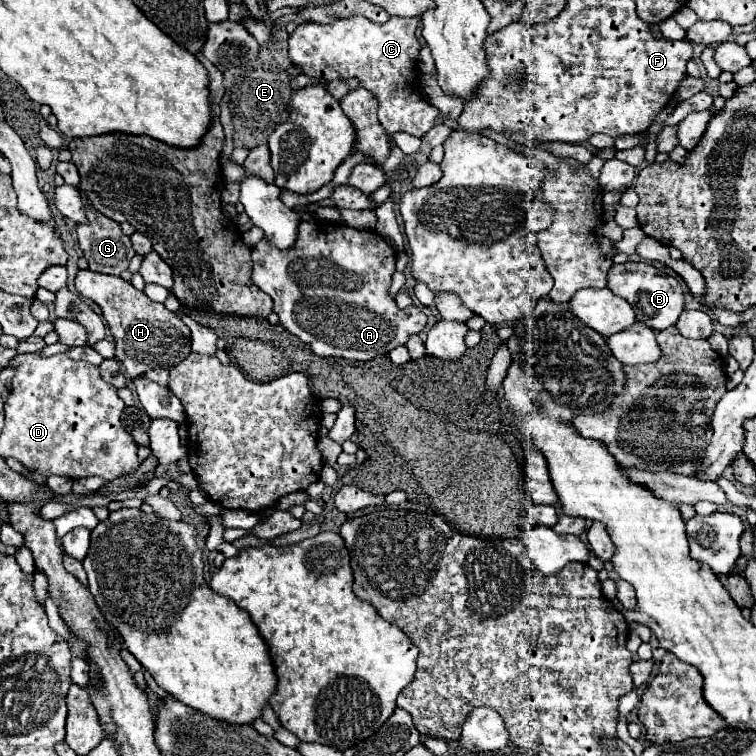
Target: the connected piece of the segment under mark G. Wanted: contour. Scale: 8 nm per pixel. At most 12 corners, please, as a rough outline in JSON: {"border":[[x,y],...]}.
{"border":[[96,213],[76,225],[88,269],[124,273],[136,255],[116,221]]}

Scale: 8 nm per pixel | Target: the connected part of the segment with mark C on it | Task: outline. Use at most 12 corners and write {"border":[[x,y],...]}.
{"border":[[420,17],[300,23],[290,61],[308,77],[360,79],[378,121],[424,137]]}

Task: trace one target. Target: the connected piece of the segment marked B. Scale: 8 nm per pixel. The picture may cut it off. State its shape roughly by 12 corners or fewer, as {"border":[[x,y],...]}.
{"border":[[644,261],[612,265],[608,289],[654,331],[684,311],[680,283]]}

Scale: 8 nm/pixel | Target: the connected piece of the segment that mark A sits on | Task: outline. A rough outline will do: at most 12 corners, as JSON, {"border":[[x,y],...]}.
{"border":[[300,223],[252,281],[320,357],[368,361],[426,327],[376,231]]}

